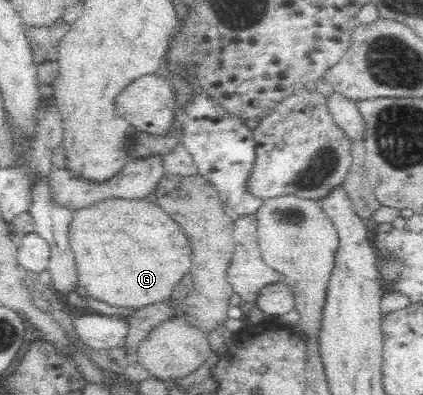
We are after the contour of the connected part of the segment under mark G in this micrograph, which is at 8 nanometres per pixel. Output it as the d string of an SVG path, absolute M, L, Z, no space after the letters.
M107 199L73 211L70 222L69 248L77 267L77 280L87 290L89 296L107 302L111 306L135 310L161 302L171 296L175 284L189 272L191 268L191 246L181 227L175 224L159 206L141 200Z

